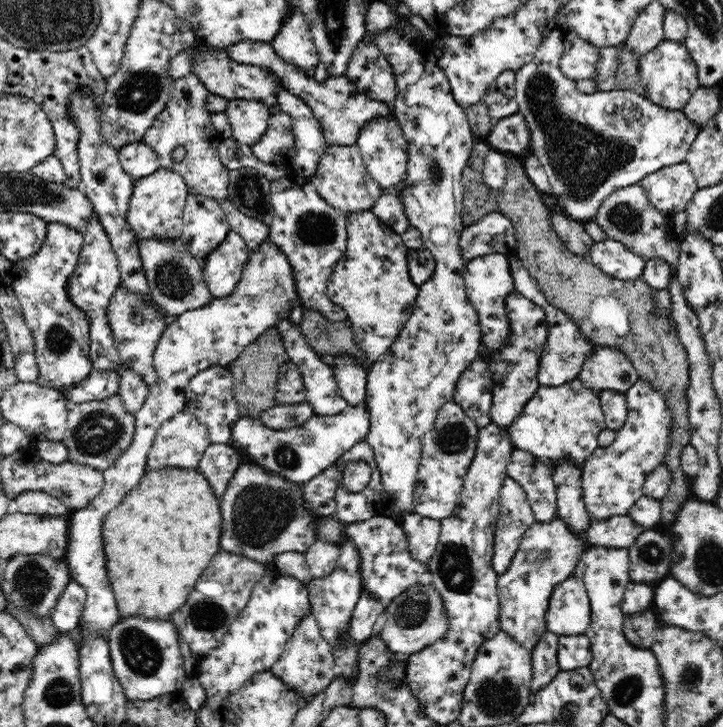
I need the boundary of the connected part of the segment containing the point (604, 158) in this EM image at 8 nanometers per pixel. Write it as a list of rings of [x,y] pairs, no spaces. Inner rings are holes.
[[[554,29],[544,38],[533,59],[515,71],[515,99],[530,129],[531,153],[546,171],[555,202],[564,208],[564,216],[584,224],[595,220],[604,198],[612,192],[636,184],[660,168],[684,163],[702,127],[692,123],[684,111],[664,108],[634,91],[597,90],[588,94],[576,90],[576,82],[566,78],[559,67],[564,38],[565,30]]]

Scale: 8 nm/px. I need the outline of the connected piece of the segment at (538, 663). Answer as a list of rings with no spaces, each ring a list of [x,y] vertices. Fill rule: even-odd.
[[[550,632],[540,636],[540,642],[530,652],[532,670],[534,673],[531,682],[531,695],[538,695],[542,686],[548,686],[554,676],[560,672],[558,663],[558,635]]]

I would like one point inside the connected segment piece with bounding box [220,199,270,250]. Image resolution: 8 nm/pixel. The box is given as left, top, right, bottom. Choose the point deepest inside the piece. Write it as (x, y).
(254, 232)

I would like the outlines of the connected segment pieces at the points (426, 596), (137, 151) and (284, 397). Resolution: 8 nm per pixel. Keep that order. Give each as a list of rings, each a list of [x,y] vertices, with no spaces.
[[[432,583],[427,585],[415,584],[412,588],[400,593],[385,607],[385,619],[380,620],[377,632],[385,642],[389,651],[407,657],[420,652],[429,644],[436,642],[448,630],[448,619],[443,609],[443,600],[436,592]]]
[[[144,141],[130,142],[118,150],[118,160],[132,179],[140,180],[162,167],[160,159]]]
[[[290,361],[280,367],[275,401],[278,405],[300,404],[300,402],[306,401],[306,391],[301,370]]]

